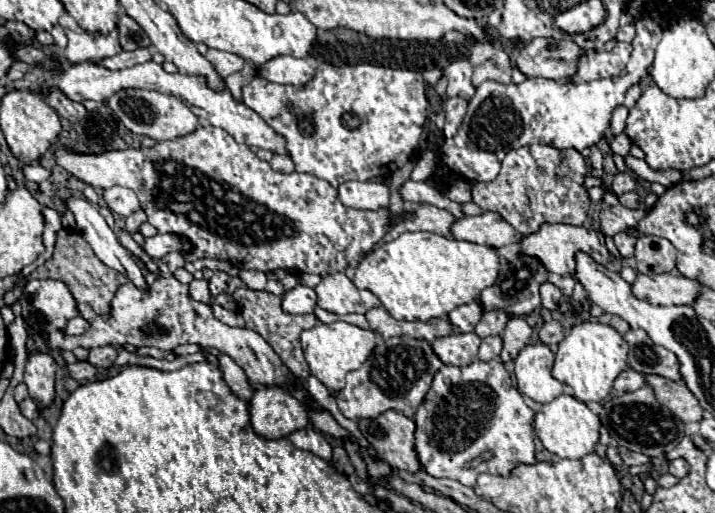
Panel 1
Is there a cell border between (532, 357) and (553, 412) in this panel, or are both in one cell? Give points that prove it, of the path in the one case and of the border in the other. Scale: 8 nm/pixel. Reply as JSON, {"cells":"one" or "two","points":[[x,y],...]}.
{"cells":"two","points":[[521,394],[525,394],[525,396],[533,398],[535,402],[541,402],[541,404],[548,404],[557,396],[563,394]]}

